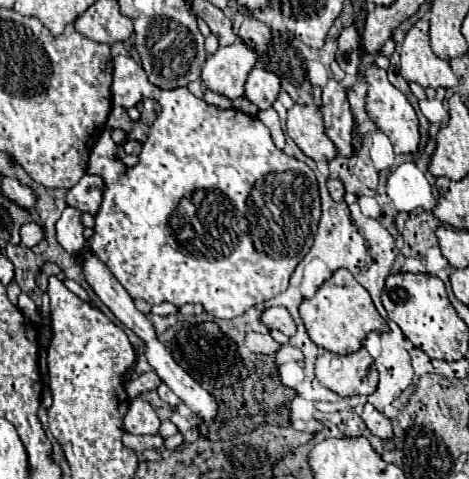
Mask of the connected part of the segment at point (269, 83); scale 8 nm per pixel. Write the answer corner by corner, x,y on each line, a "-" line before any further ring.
254,67
246,79
246,87
244,87
244,97
254,103
258,109
268,109
276,97
280,93
280,79
262,69
262,67

